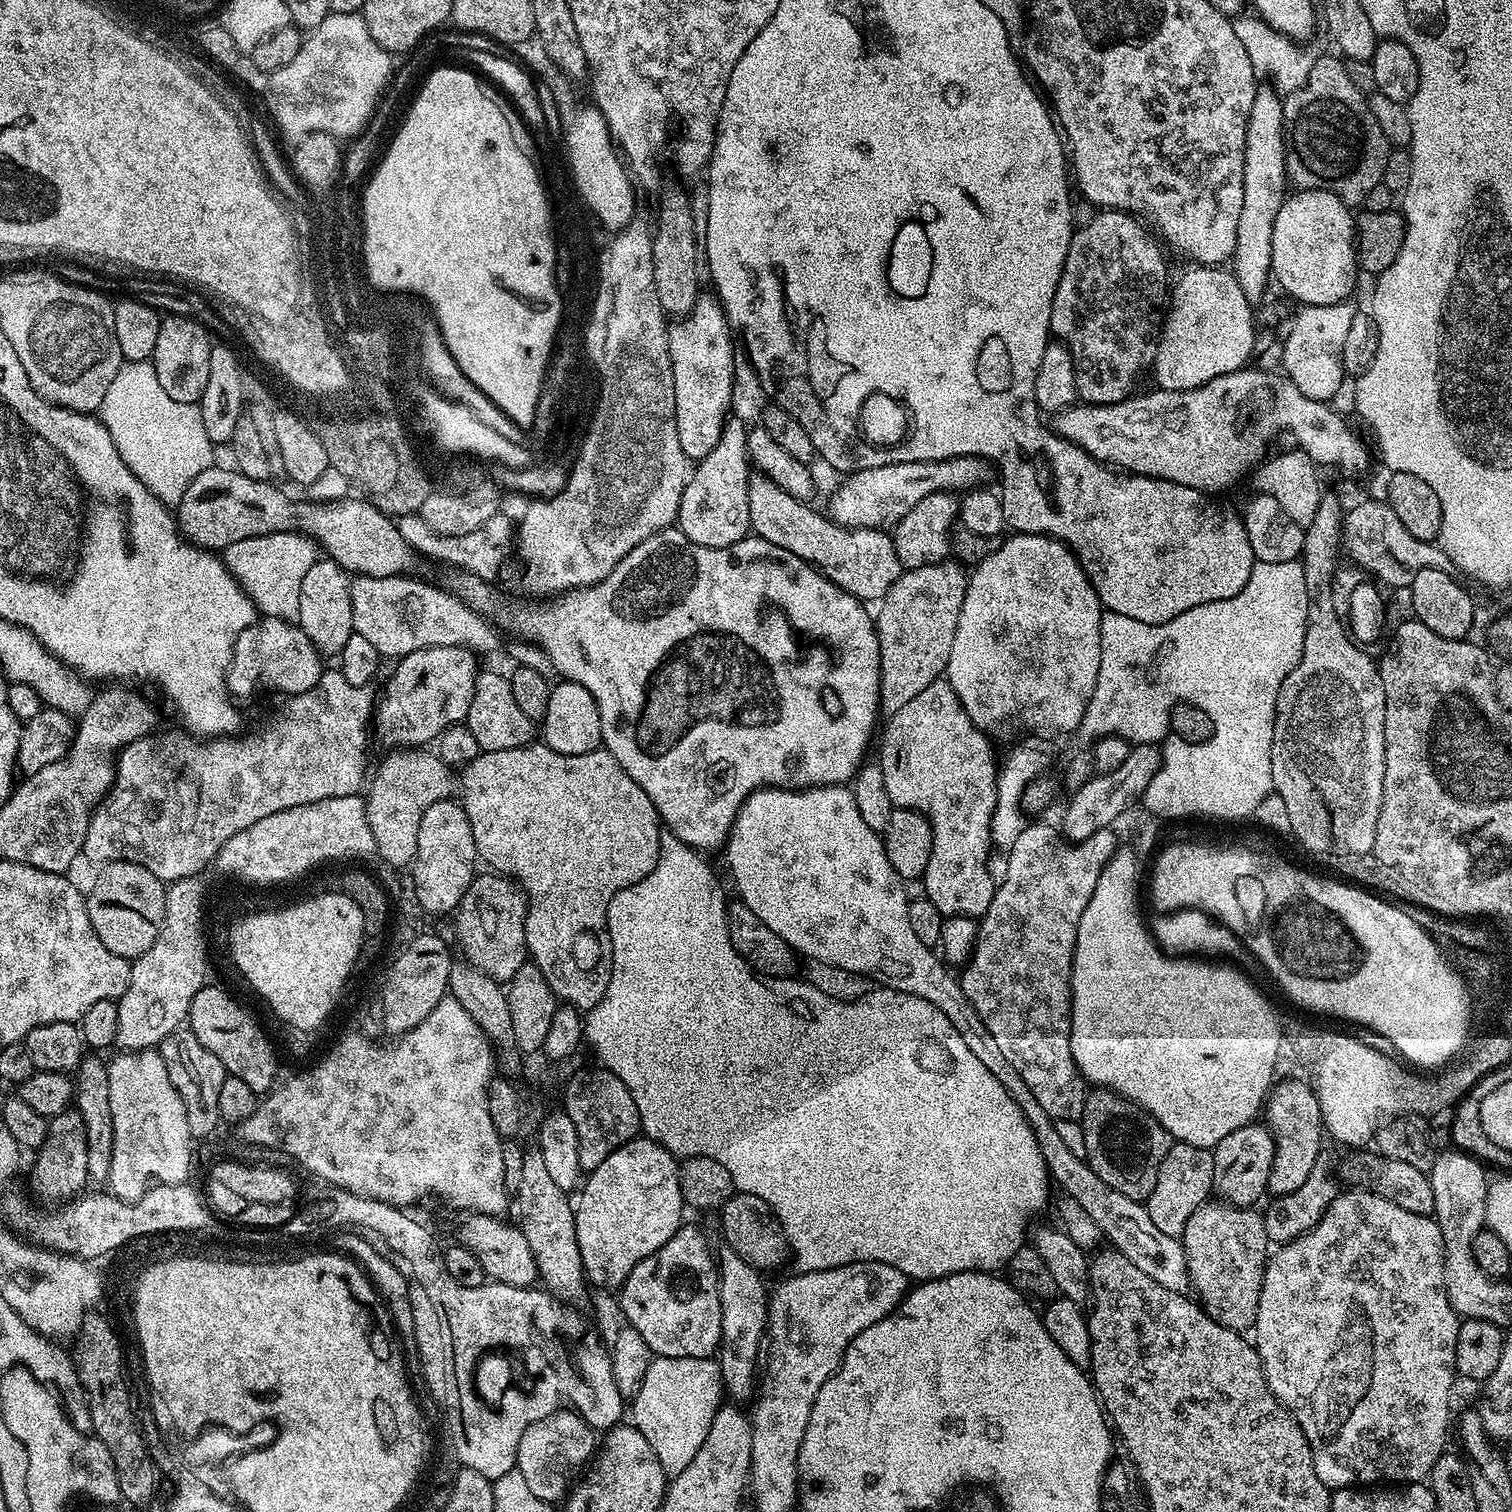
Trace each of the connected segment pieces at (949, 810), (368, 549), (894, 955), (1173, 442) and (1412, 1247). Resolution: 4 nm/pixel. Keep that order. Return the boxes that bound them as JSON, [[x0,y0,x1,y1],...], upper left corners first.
[[878,678,998,918],[174,466,414,578],[726,784,1190,1293],[1050,366,1368,494],[1254,1190,1461,1490]]

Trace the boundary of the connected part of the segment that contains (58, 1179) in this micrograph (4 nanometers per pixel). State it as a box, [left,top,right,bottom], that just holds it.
[28,1110,88,1206]

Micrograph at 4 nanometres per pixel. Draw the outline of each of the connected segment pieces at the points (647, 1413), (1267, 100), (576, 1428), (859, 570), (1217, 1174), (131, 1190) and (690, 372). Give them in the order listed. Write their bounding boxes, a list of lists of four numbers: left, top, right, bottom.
[[630,1356,724,1477],[1230,86,1290,306],[515,1410,594,1502],[749,475,902,602],[1212,1122,1275,1208],[106,1048,194,1202],[667,294,738,462]]

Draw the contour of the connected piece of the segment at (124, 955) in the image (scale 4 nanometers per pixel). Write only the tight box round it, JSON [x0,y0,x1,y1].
[86,860,166,962]

